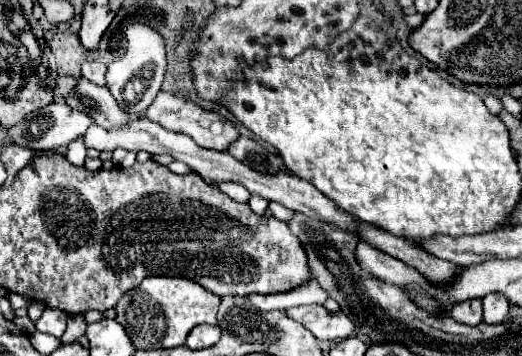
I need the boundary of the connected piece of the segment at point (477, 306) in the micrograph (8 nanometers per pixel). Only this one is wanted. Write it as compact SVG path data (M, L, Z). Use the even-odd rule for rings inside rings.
M477 299L477 301L465 301L465 305L453 305L453 309L449 309L449 315L455 321L459 321L459 323L479 325L483 321L481 299Z

